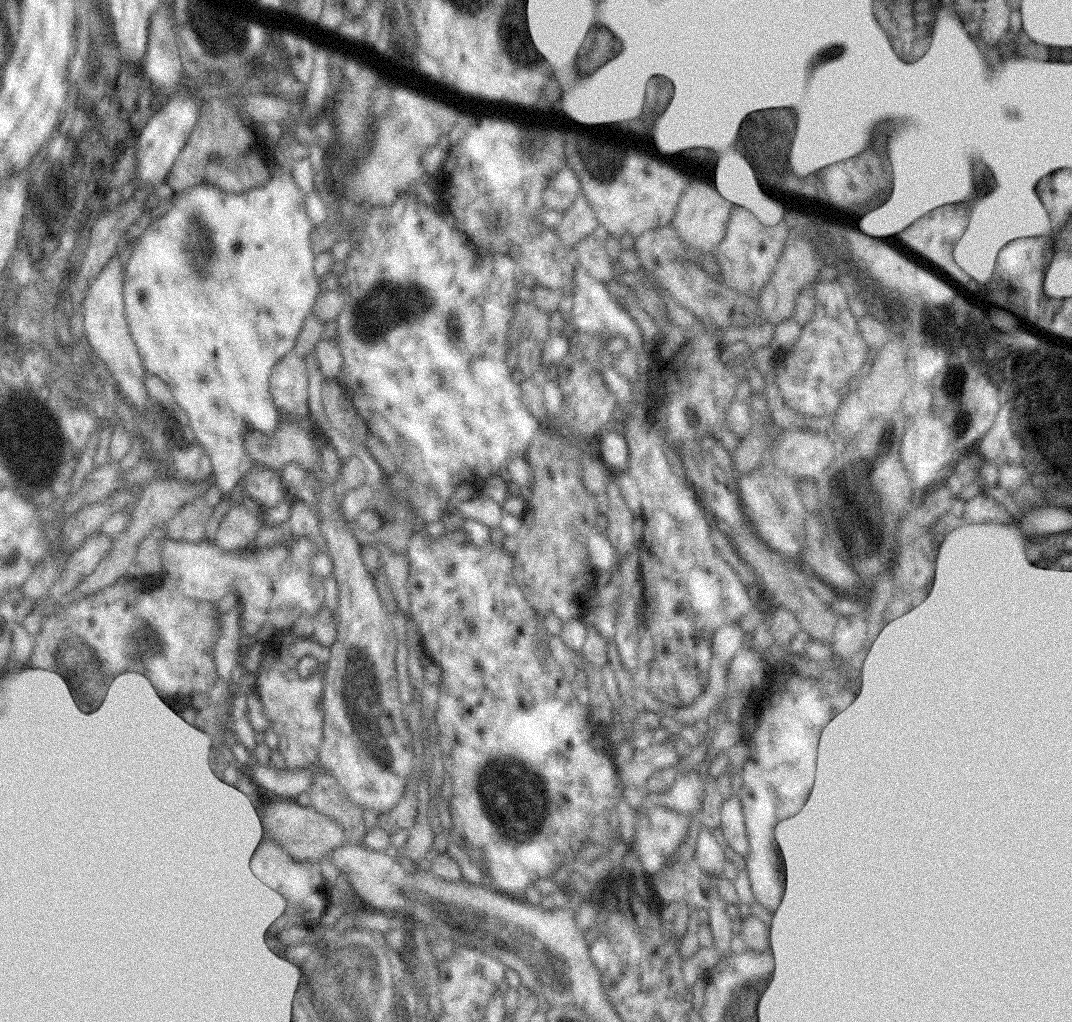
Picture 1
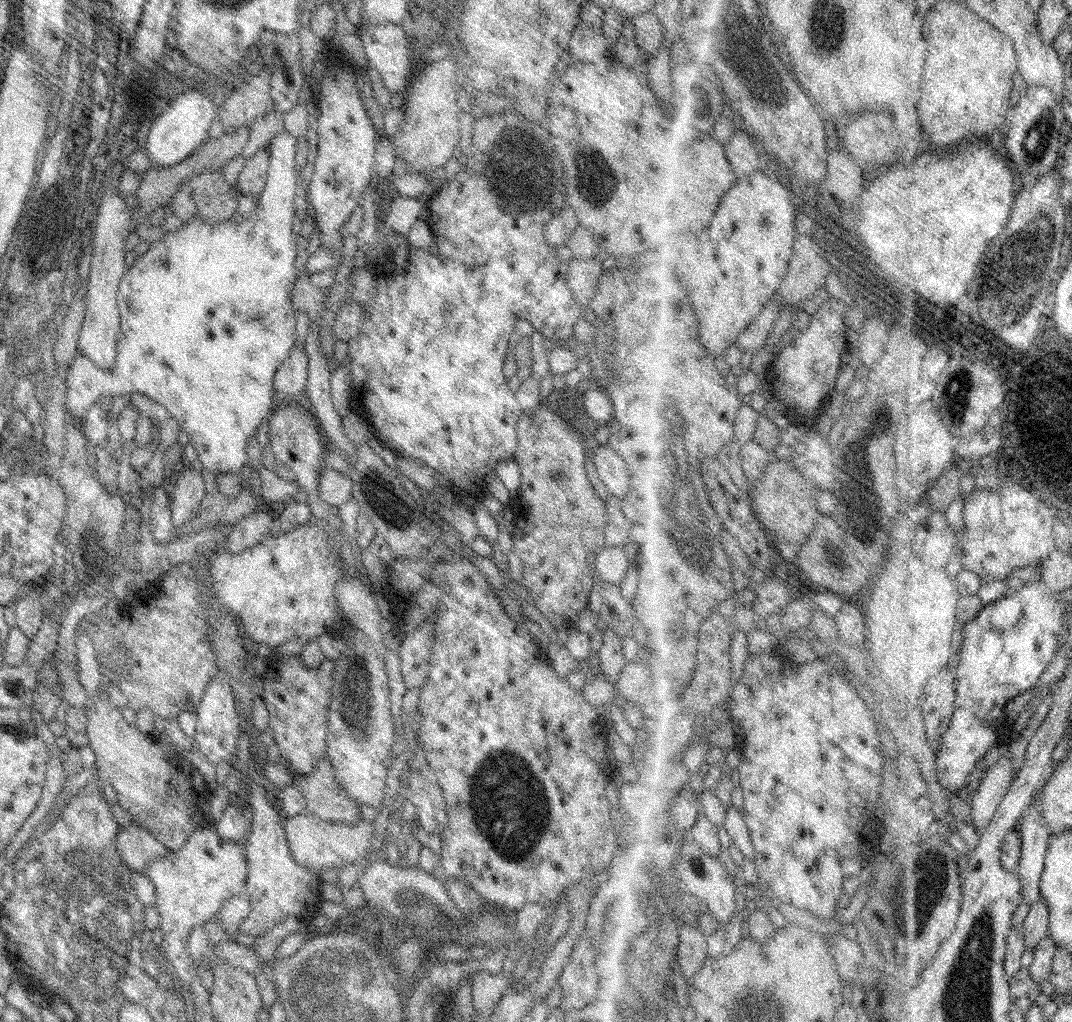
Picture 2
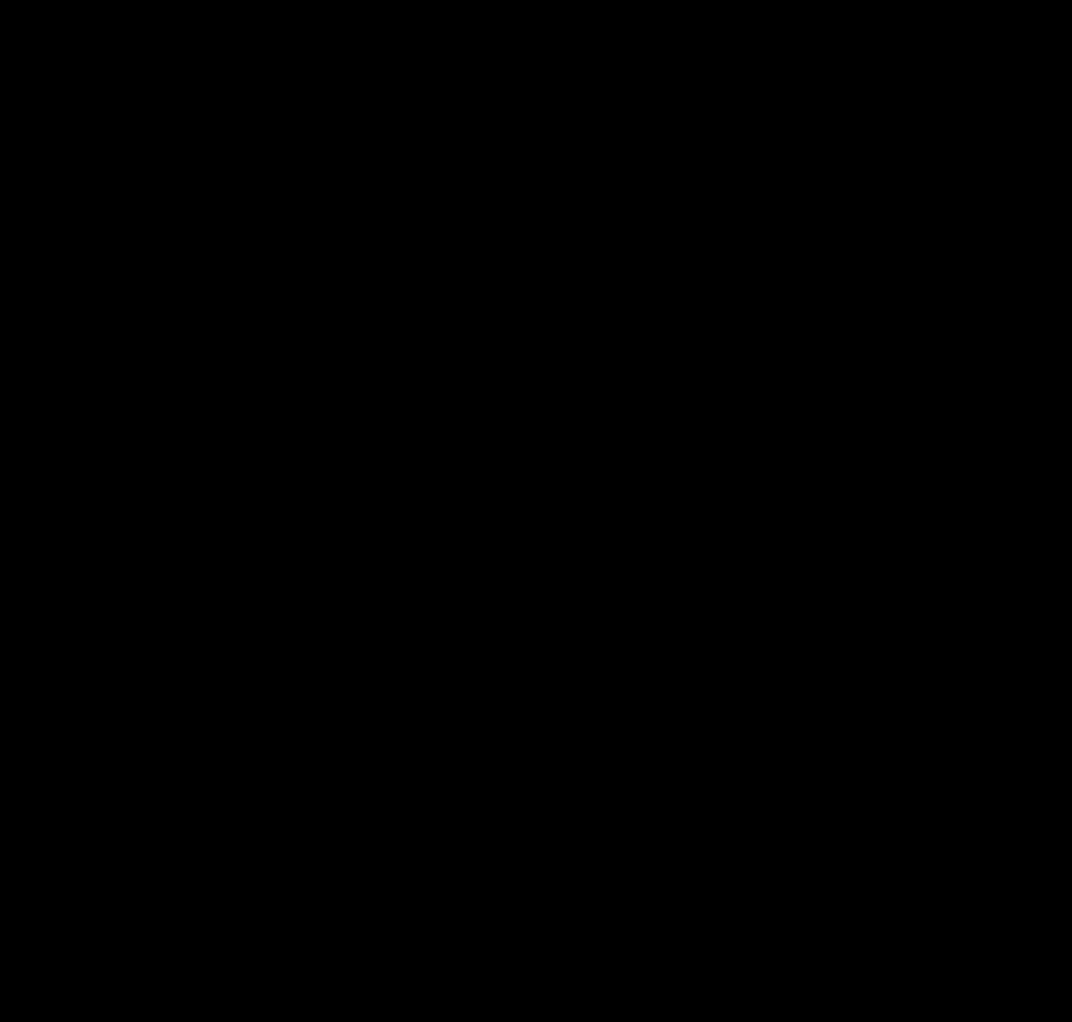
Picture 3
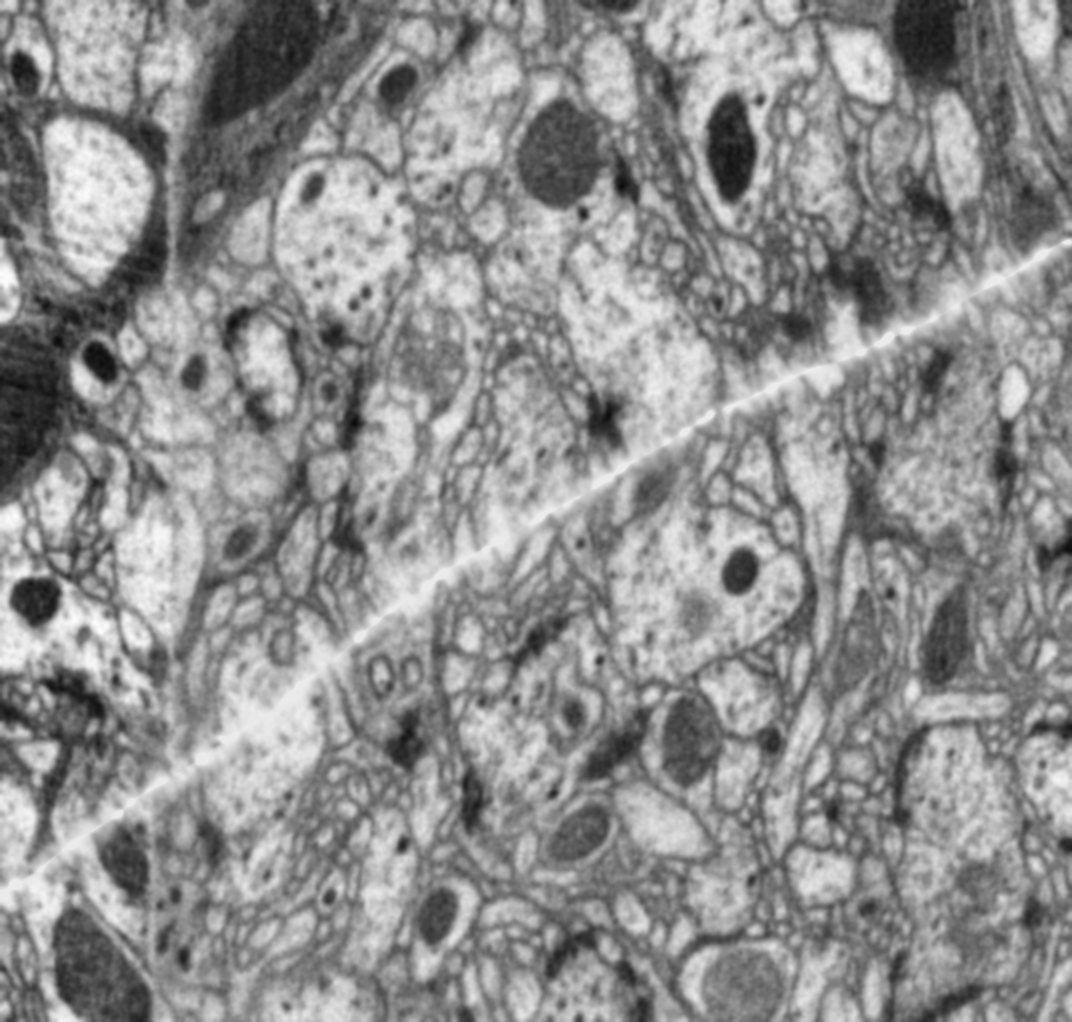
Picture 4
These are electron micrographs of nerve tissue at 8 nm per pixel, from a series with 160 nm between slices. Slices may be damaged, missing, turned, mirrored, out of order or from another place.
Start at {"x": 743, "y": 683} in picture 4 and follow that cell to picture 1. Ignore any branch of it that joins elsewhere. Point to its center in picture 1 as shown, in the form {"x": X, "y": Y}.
{"x": 291, "y": 704}

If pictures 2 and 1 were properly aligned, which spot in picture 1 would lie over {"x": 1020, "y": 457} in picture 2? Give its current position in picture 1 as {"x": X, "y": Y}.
{"x": 1027, "y": 446}

